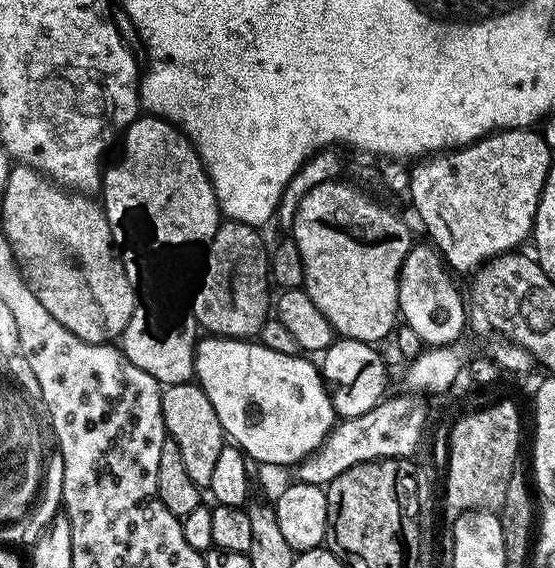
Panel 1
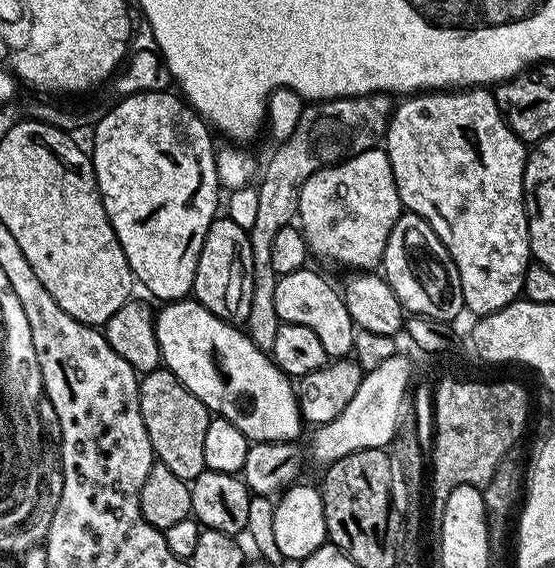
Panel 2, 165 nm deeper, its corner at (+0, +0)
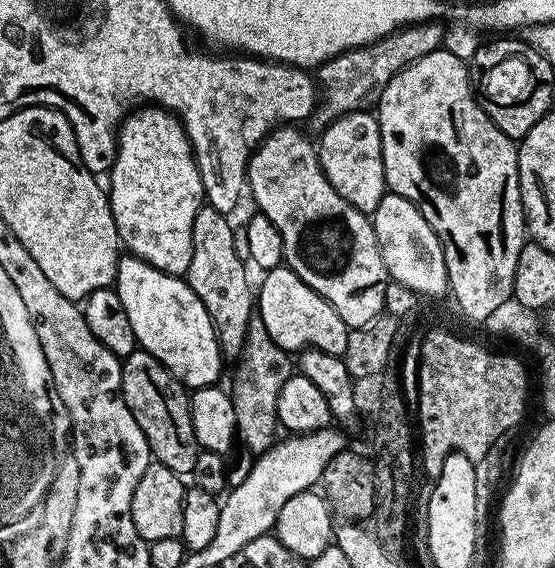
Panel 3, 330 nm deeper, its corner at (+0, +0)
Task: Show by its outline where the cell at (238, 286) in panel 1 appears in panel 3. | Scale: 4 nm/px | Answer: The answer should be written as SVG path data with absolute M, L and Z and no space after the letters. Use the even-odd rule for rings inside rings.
M210 206L198 210L192 227L192 251L186 261L186 279L202 306L206 306L213 324L232 324L237 316L240 324L247 326L254 315L254 284L248 281L245 260L238 258L234 250L234 224L228 220L231 219L225 213Z

